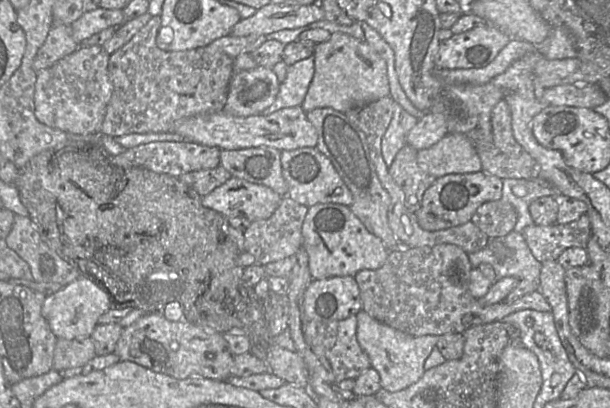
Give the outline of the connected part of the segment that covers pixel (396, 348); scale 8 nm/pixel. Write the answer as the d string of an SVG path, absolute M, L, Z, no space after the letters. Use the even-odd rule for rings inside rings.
M360 310L357 318L357 340L368 355L371 367L380 375L381 387L389 392L403 390L416 383L424 374L424 363L436 346L439 336L412 336L387 326Z

